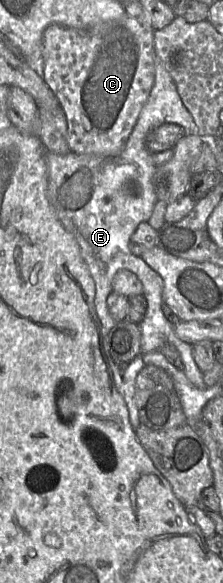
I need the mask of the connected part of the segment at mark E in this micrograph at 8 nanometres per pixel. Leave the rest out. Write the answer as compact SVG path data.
M155 55L155 82L124 149L118 155L108 157L74 152L64 155L46 152L47 194L58 219L77 240L82 258L95 282L95 309L102 325L103 336L118 323L111 316L107 306L107 298L113 292L113 278L118 271L129 270L142 283L143 296L147 301L145 317L139 324L140 355L143 357L147 353L160 351L166 344L175 346L180 353L186 377L196 387L203 389L206 388L203 372L194 361L193 346L176 336L175 325L162 311L162 277L140 256L132 254L129 247L132 234L141 222L148 222L158 200L153 185L157 166L153 162L154 153L149 152L146 147L146 138L153 129L165 123L181 126L186 134L198 133L194 119L183 104L175 82L161 59Z

